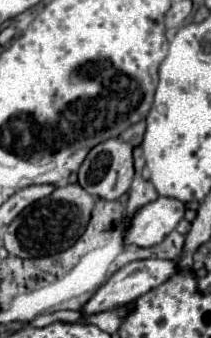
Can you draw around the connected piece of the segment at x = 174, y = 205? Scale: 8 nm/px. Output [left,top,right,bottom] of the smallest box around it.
[123,198,185,248]

